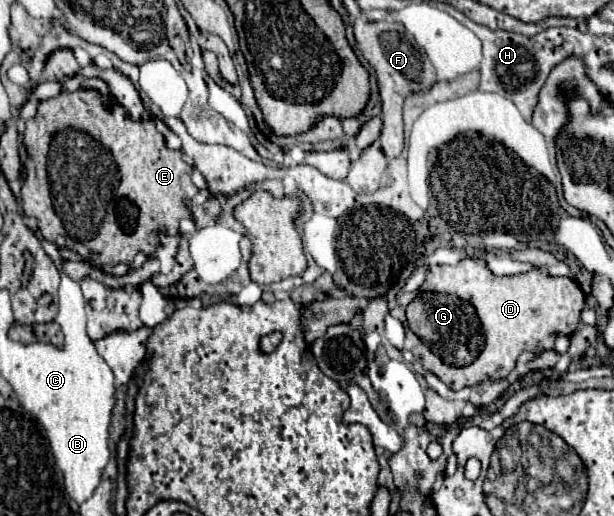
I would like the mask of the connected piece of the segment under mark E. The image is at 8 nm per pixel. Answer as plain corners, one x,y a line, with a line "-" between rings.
62,89
58,97
42,101
36,117
26,123
24,145
30,157
28,161
30,165
24,165
26,177
22,181
24,215
36,217
38,229
42,231
44,239
50,243
56,243
60,249
72,249
84,259
102,257
102,267
118,265
118,263
130,265
136,253
144,253
148,257
156,253
160,241
152,245
150,243
152,233
156,239
160,233
178,235
180,219
190,217
190,211
186,209
184,201
192,199
198,193
198,187
192,183
192,165
182,161
180,151
172,151
164,145
164,135
158,133
154,121
132,121
126,115
126,109
118,105
114,97
110,103
110,97
102,97
100,93
94,93
94,91
80,89
80,91
68,93

